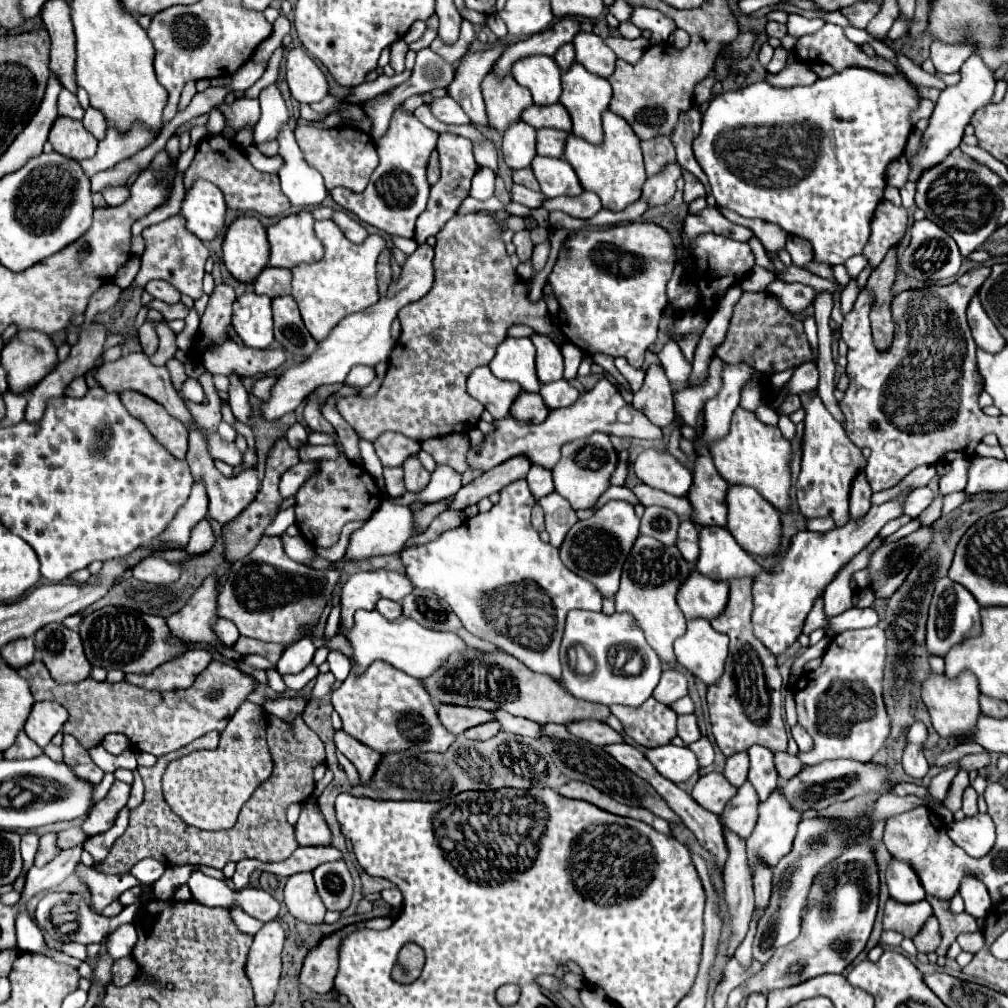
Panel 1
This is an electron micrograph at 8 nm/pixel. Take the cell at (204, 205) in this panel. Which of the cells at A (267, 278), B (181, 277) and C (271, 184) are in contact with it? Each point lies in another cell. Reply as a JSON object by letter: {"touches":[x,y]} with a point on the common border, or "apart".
{"A":"apart","B":{"touches":[190,230]},"C":{"touches":[214,185]}}

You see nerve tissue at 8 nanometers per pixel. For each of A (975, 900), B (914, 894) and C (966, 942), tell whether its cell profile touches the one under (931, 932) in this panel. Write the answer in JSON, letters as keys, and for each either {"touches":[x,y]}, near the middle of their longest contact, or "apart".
{"A":"apart","B":"apart","C":"apart"}

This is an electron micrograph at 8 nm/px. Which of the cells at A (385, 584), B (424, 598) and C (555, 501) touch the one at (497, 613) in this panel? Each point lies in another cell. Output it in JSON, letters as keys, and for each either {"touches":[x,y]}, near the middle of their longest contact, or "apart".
{"A":{"touches":[409,580]},"B":{"touches":[445,600]},"C":{"touches":[553,545]}}

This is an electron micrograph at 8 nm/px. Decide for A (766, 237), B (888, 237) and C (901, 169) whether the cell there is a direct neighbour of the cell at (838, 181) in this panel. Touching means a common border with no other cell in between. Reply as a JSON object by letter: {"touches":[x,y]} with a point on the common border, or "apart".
{"A":{"touches":[756,218]},"B":{"touches":[870,226]},"C":{"touches":[887,169]}}

